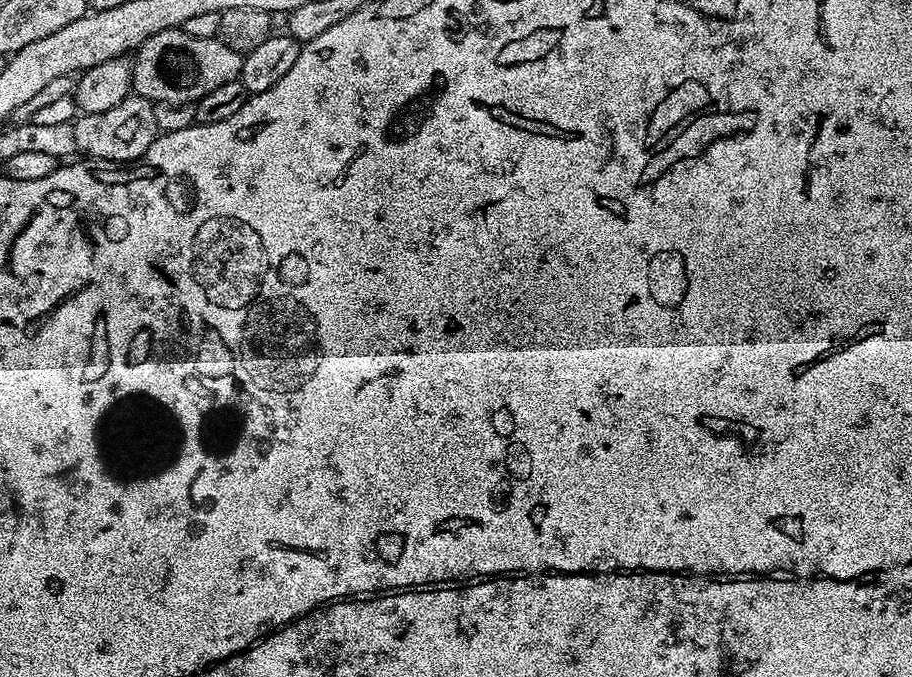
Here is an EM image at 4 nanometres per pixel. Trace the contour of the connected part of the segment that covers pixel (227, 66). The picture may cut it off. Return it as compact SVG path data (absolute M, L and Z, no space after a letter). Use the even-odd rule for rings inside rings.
M182 28L162 30L135 49L131 57L132 92L152 101L195 105L210 90L240 79L243 55L230 50L219 38L194 38ZM136 56L136 57L135 57Z

